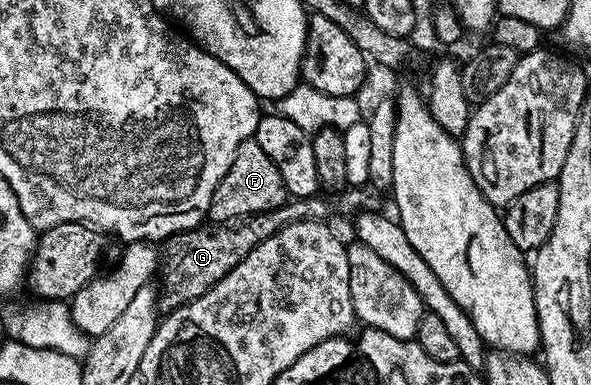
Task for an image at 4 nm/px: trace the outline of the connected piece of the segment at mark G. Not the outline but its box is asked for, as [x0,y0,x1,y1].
[158,197,324,313]

